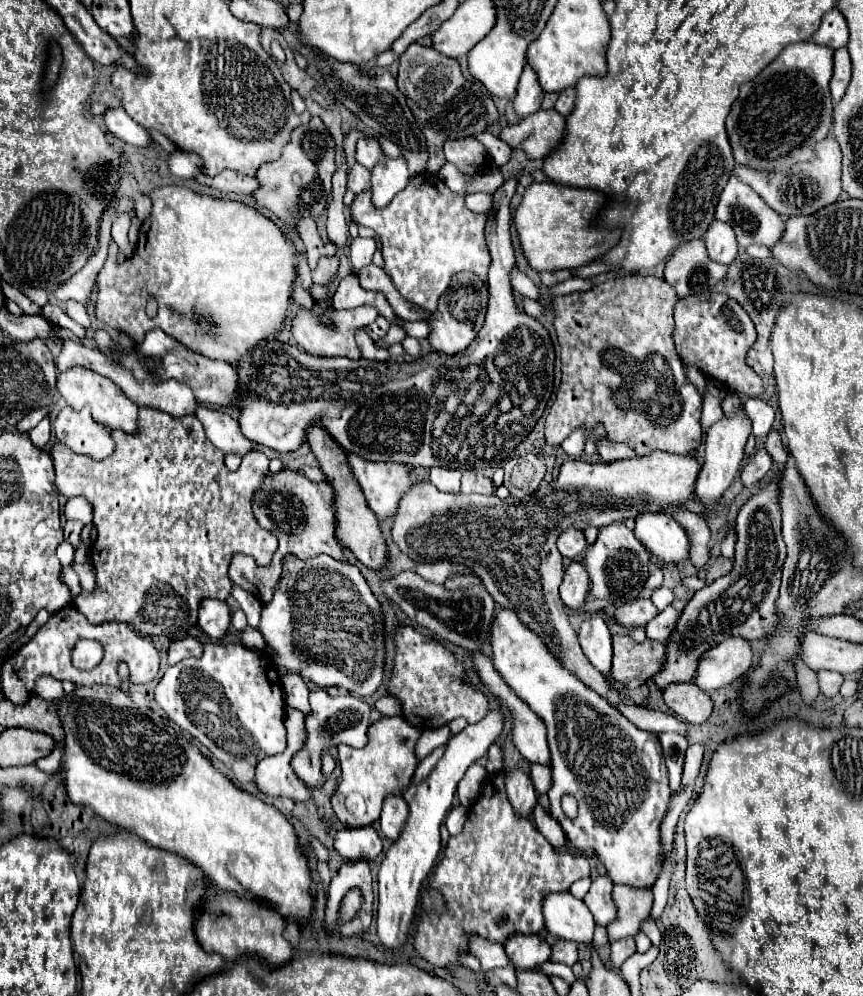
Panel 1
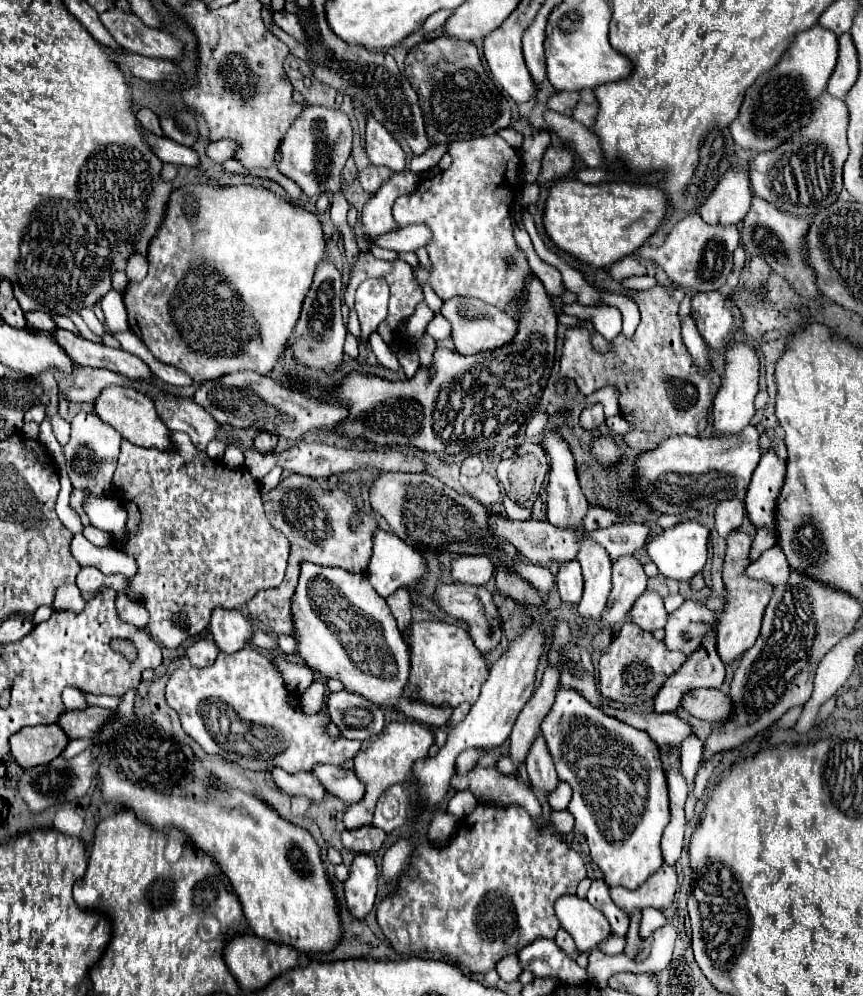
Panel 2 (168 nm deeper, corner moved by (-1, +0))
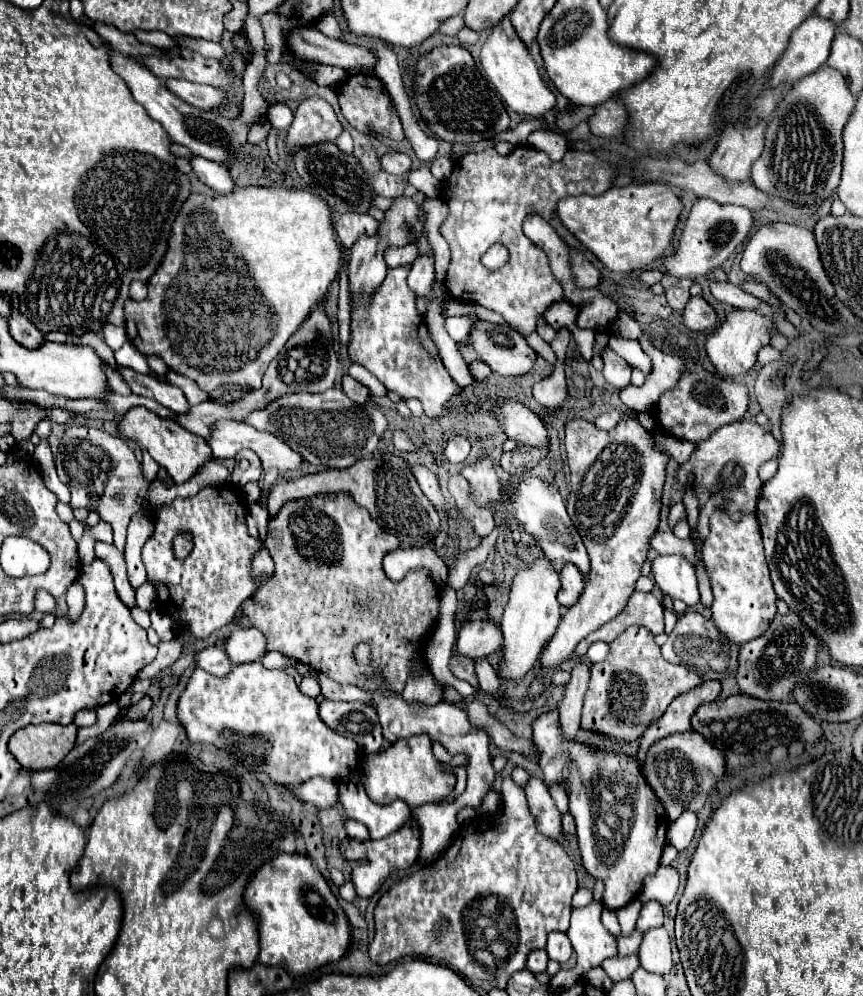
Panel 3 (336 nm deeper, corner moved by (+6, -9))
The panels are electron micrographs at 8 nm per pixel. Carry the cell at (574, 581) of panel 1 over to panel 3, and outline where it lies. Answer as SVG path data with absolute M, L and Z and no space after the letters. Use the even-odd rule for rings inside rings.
M565 564L561 570L561 590L557 594L559 604L563 606L573 606L581 592L583 592L583 574L579 572L579 568L575 568L575 564Z

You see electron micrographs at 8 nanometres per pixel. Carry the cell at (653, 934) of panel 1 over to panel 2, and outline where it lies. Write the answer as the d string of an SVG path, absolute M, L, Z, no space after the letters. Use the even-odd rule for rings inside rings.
M664 925L658 931L654 931L654 941L652 941L652 951L646 961L642 961L648 969L648 973L658 973L666 969L666 965L672 959L672 947L676 939L676 929L672 925Z

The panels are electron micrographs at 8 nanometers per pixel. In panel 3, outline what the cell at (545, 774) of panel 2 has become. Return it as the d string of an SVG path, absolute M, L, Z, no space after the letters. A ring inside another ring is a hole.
M531 778L529 784L525 786L525 792L527 792L527 800L529 800L529 808L531 808L531 814L535 818L535 826L537 830L547 836L549 840L555 840L559 842L559 836L561 836L561 814L547 790L547 786L537 780L537 778Z

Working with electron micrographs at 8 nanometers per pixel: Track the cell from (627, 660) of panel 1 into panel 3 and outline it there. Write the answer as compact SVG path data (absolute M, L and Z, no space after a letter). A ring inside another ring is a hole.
M627 628L609 644L607 658L591 666L591 680L583 698L581 728L605 738L633 742L643 736L649 724L663 716L673 698L689 692L701 682L703 680L695 672L665 660L647 628Z

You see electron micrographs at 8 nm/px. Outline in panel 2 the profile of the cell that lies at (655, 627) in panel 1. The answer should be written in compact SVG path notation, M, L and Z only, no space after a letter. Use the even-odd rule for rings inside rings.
M684 601L680 609L668 615L664 643L670 647L670 651L682 651L684 655L690 655L690 651L700 647L702 637L710 631L712 623L714 611L696 601Z

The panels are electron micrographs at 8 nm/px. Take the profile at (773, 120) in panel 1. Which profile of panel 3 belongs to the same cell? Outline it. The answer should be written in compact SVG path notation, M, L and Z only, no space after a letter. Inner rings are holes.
M811 14L791 36L789 46L773 70L771 86L791 84L815 70L819 70L827 58L835 36L833 20L821 20L821 16Z

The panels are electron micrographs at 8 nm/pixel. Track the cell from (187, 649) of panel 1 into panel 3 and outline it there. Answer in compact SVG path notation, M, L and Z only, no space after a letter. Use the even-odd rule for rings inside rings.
M211 646L211 648L203 648L197 654L197 666L213 676L227 676L227 672L231 672L233 668L233 662L227 658L223 648Z

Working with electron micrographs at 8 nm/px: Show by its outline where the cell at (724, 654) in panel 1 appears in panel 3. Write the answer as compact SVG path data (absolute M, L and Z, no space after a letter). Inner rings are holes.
M715 508L709 518L709 536L701 544L701 560L711 578L711 590L715 602L713 622L723 636L743 646L749 640L767 632L771 620L777 616L777 596L769 580L769 568L759 536L759 522L755 514L741 514L739 520L731 520L725 508Z

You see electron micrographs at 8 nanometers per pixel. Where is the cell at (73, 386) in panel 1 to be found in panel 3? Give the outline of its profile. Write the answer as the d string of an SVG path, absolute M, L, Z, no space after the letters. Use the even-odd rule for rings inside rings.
M139 406L131 408L125 414L125 418L119 422L119 430L121 430L123 436L137 442L137 446L147 448L149 454L153 456L153 460L169 472L169 476L173 478L175 484L187 482L189 478L193 478L197 474L197 470L203 464L213 460L211 448L203 438L199 438L199 436L195 436L191 432L185 432L185 428L181 428L179 424L175 424L171 420L163 420L157 414L149 412L147 408L139 408Z

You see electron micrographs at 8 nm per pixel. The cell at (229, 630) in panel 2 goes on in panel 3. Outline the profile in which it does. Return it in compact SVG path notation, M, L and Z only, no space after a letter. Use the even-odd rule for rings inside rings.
M237 628L227 638L225 650L233 664L255 662L267 652L267 640L257 628Z

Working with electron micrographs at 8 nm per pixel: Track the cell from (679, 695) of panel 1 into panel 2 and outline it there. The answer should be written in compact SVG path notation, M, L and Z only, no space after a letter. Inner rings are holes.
M694 689L682 697L682 709L692 717L704 719L710 723L720 723L730 715L730 697L718 689Z

